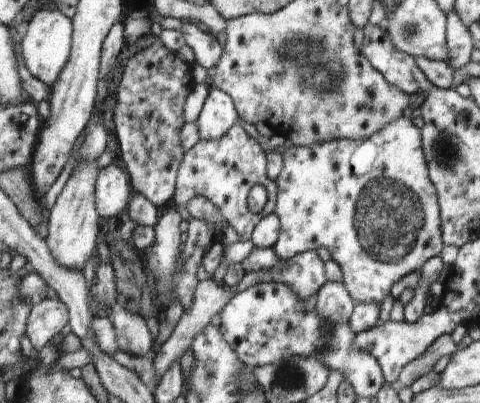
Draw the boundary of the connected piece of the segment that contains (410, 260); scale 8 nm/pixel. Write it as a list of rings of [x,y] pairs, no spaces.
[[[402,115],[398,119],[386,123],[380,132],[374,133],[368,139],[357,140],[355,143],[342,138],[332,139],[332,141],[318,141],[318,143],[312,143],[308,147],[306,145],[292,145],[282,154],[282,163],[282,171],[276,181],[278,200],[274,211],[279,219],[281,229],[277,242],[272,247],[278,258],[286,260],[307,250],[317,250],[322,246],[326,247],[330,251],[331,259],[336,261],[342,271],[344,287],[359,304],[382,303],[382,299],[390,293],[390,287],[392,287],[393,283],[413,271],[418,271],[434,255],[440,255],[440,251],[442,251],[442,223],[440,221],[437,191],[430,181],[424,153],[422,147],[420,147],[420,131],[414,127],[411,118]]]

